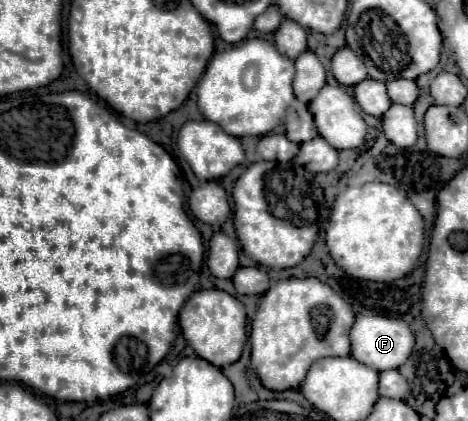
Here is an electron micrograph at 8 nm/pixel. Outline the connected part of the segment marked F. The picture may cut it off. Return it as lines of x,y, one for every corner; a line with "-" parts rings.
358,316
356,324
352,326
350,340
352,340
352,356
378,372
400,368
414,350
414,336
408,324
404,324
404,320
388,316

